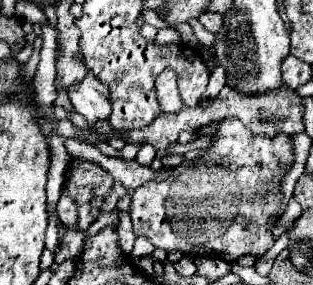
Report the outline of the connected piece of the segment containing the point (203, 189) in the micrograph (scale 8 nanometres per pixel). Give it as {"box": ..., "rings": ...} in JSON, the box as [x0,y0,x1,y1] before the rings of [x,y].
{"box":[128,117,294,263],"rings":[[[236,117],[224,119],[216,131],[218,139],[206,149],[206,155],[198,161],[184,161],[174,167],[168,179],[152,181],[132,193],[132,203],[128,215],[132,219],[134,235],[148,237],[154,247],[164,251],[180,249],[186,255],[216,255],[228,259],[228,263],[240,259],[242,255],[262,257],[272,245],[272,231],[266,229],[270,215],[280,203],[280,183],[290,171],[294,161],[294,145],[288,135],[276,135],[274,139],[256,135],[248,131]]]}

